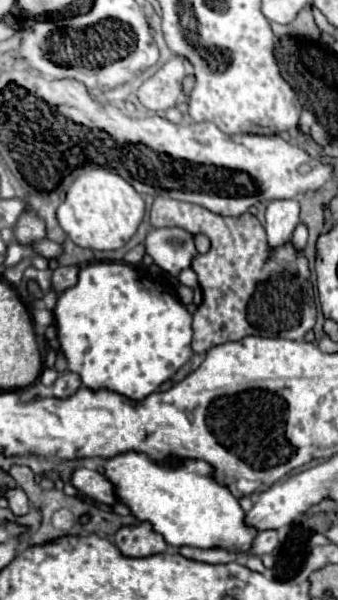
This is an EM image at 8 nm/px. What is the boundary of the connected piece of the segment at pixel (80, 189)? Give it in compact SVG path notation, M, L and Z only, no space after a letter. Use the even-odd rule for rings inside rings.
M92 169L74 181L56 213L60 227L78 247L114 251L124 247L142 223L144 197L118 173L106 169Z

